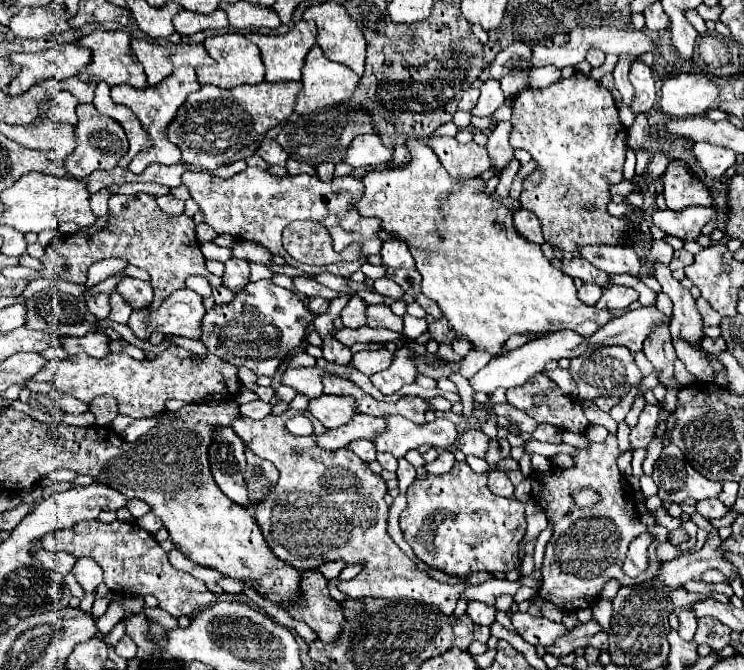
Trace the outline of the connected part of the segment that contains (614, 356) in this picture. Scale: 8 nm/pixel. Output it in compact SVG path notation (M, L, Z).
M613 345L613 347L599 347L589 355L579 355L575 359L571 359L569 365L569 373L573 377L573 381L579 387L579 397L585 399L595 399L595 397L625 397L625 393L641 381L641 373L633 361L633 355L627 347L621 345Z

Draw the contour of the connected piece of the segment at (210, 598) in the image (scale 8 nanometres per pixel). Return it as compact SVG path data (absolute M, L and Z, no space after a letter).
M83 521L73 525L71 529L47 533L43 539L45 551L65 551L73 557L91 557L95 559L103 571L105 571L105 585L115 591L121 597L145 597L153 595L159 601L159 607L171 613L173 617L187 615L209 607L213 601L217 601L217 595L211 593L203 581L195 579L189 573L177 571L169 559L163 547L153 539L151 533L137 527L135 523L123 521Z

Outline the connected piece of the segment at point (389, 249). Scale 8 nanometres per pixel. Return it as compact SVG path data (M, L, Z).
M389 239L381 245L381 261L385 267L391 267L391 269L399 269L399 267L409 269L415 265L407 243L397 241L397 239Z

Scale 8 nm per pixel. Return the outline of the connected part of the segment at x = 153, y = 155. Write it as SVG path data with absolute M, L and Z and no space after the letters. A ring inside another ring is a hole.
M179 67L179 69L175 69L171 75L167 75L155 87L143 87L143 89L137 89L137 87L131 87L131 85L115 85L115 87L111 87L111 99L115 103L127 105L137 115L137 119L141 121L141 127L145 129L145 133L149 135L149 141L153 145L151 149L141 151L141 153L135 155L135 159L129 163L129 171L141 173L149 163L173 165L173 163L181 161L181 151L171 141L167 141L167 127L173 123L175 113L185 103L187 95L191 91L195 91L195 89L199 89L199 83L197 83L193 67Z

